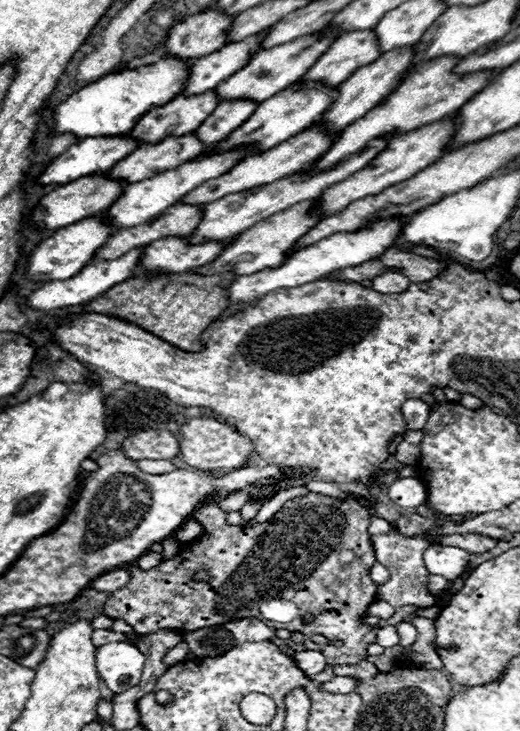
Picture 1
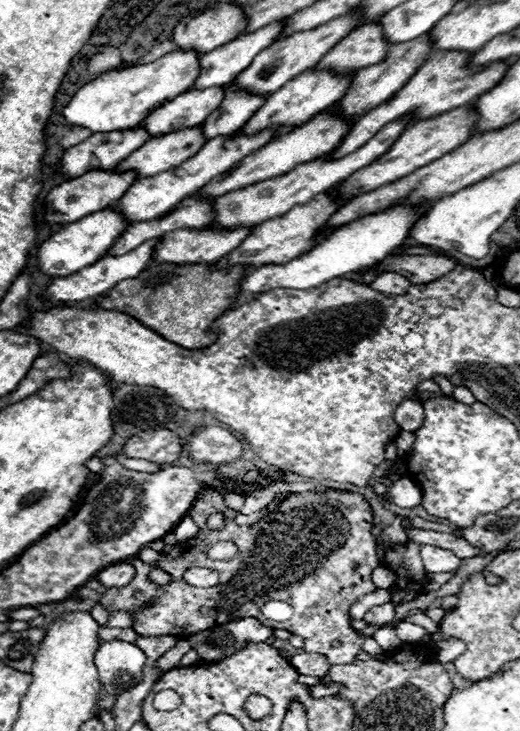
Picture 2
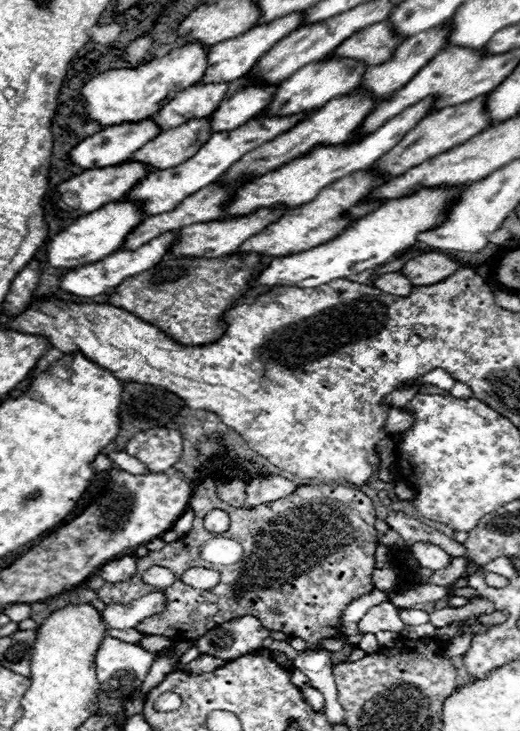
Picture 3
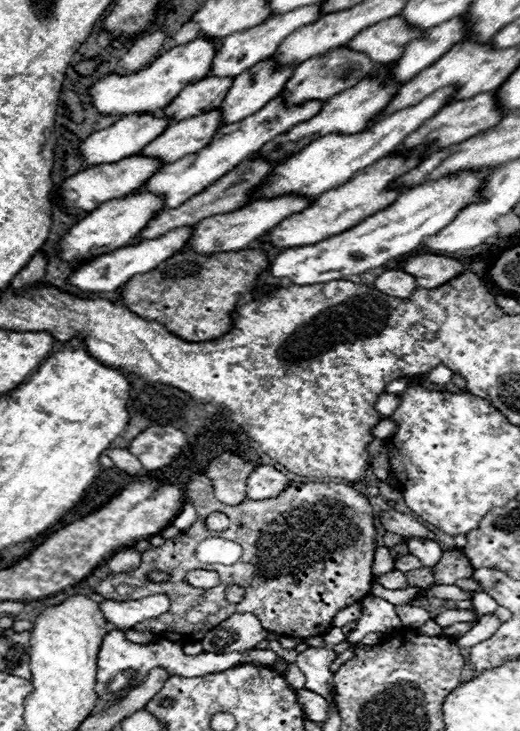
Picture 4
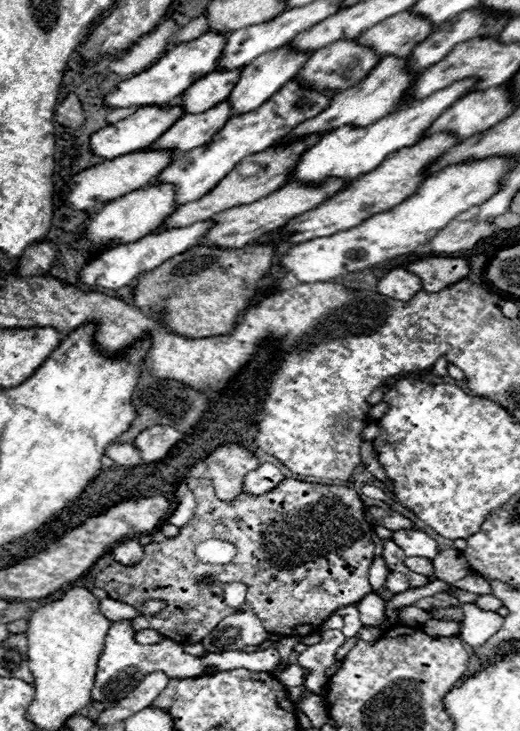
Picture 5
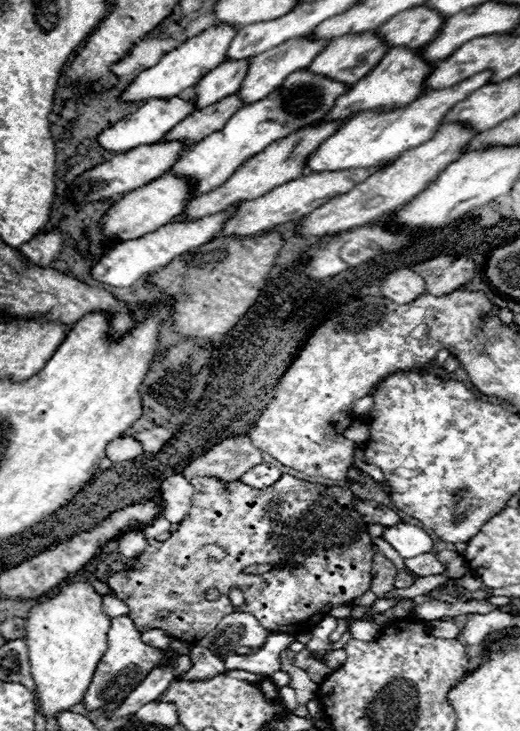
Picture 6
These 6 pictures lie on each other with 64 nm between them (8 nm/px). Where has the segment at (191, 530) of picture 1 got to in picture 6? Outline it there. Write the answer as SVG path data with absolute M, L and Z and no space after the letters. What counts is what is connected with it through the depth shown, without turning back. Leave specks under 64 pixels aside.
M174 474L162 482L160 492L162 516L172 524L180 524L192 506L192 484L182 474Z

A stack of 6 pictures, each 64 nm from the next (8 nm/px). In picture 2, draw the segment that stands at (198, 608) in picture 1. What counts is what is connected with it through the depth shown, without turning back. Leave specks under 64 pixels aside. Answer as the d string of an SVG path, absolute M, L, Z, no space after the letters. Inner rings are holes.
M214 488L206 490L206 494L194 502L194 510L190 510L190 518L200 526L198 536L190 542L166 546L156 562L156 568L164 570L172 580L164 586L152 584L148 580L152 566L136 558L132 560L136 574L130 584L122 586L122 590L106 590L100 604L108 612L126 610L134 620L132 628L138 636L174 634L178 638L188 638L200 630L254 616L268 628L282 628L302 636L304 650L324 654L330 664L356 662L366 636L360 636L360 632L350 626L350 608L358 598L376 590L370 570L380 564L376 556L376 538L370 534L374 516L364 496L344 490L298 492L254 526L234 524L234 514L236 512L224 504ZM214 512L220 512L226 520L222 530L210 530L206 524L208 516ZM216 542L236 544L238 556L232 562L210 560L208 550ZM198 566L218 572L218 584L196 588L184 582L184 572ZM270 600L284 600L294 606L294 618L286 622L266 620L258 608ZM202 608L208 608L210 614L202 614ZM336 640L340 646L334 648L332 642Z

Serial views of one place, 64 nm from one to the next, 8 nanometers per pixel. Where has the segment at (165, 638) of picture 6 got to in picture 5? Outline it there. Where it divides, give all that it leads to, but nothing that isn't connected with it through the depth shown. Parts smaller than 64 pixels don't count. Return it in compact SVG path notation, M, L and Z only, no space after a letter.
M138 630L138 632L136 632L136 640L138 640L140 644L156 644L156 642L162 642L164 636L158 634L156 630Z

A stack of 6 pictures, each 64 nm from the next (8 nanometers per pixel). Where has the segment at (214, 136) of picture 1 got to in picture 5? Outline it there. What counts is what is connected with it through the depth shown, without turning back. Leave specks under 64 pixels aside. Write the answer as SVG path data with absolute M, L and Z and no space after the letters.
M282 46L282 50L274 50L274 54L262 54L262 58L256 58L254 62L250 62L250 66L246 66L240 74L240 80L234 86L234 92L230 94L228 102L232 106L232 114L240 116L246 112L256 110L258 106L262 106L266 100L270 100L286 82L290 82L298 70L304 66L304 62L310 58L312 54L298 54L294 50L290 50L288 46Z

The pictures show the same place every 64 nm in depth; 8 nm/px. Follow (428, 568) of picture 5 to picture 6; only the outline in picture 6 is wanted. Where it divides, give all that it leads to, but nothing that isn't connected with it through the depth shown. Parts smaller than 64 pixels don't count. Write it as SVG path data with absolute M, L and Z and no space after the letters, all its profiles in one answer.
M422 554L422 556L416 556L416 558L408 558L406 566L418 576L432 576L432 574L444 572L444 566L436 560L434 554Z

